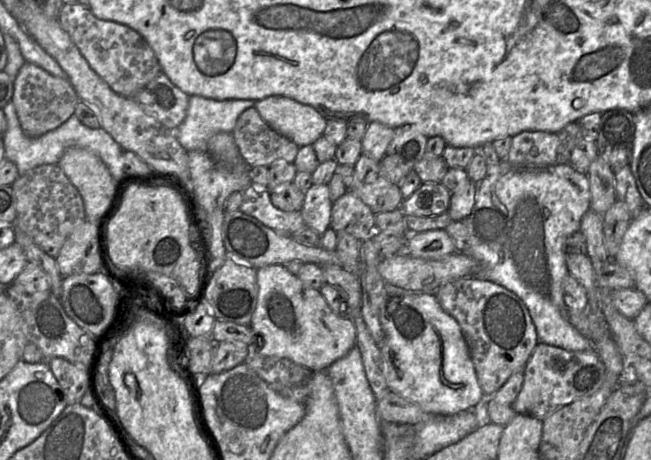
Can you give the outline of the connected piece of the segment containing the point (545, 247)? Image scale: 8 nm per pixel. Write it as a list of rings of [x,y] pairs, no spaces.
[[[501,161],[477,184],[475,205],[464,220],[468,228],[464,254],[478,263],[477,278],[499,284],[515,293],[526,305],[535,325],[539,342],[567,351],[593,350],[593,343],[581,335],[568,319],[563,298],[563,283],[569,274],[565,243],[568,236],[579,231],[583,215],[590,209],[589,180],[570,164],[529,167]]]

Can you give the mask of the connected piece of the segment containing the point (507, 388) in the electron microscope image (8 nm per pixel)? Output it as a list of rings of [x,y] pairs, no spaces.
[[[524,370],[512,374],[504,385],[486,401],[486,419],[493,424],[507,426],[517,415],[514,403],[522,389]]]

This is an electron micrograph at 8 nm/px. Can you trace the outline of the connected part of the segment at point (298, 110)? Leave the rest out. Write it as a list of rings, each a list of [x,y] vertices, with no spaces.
[[[280,95],[268,96],[256,101],[254,107],[270,127],[299,147],[315,142],[324,133],[327,119],[312,106],[294,99]]]

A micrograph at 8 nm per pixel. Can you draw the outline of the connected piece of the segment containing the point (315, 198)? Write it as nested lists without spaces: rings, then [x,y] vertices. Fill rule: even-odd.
[[[312,184],[304,197],[301,210],[306,227],[319,235],[331,225],[332,201],[328,184]]]

